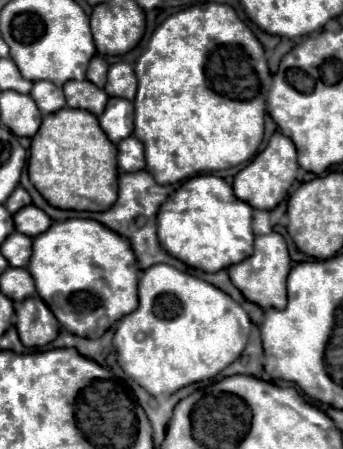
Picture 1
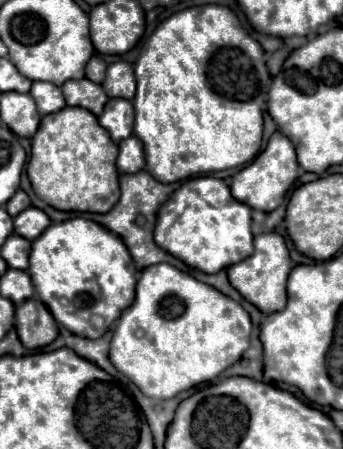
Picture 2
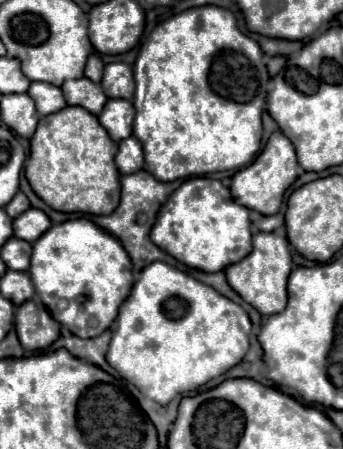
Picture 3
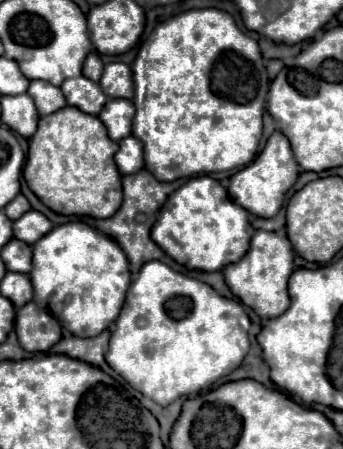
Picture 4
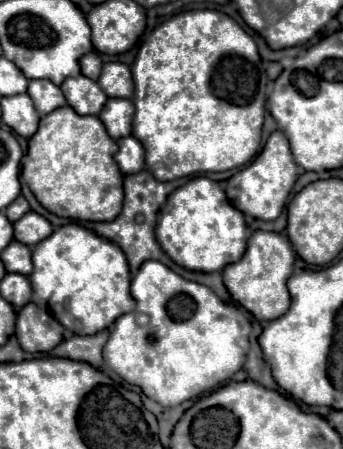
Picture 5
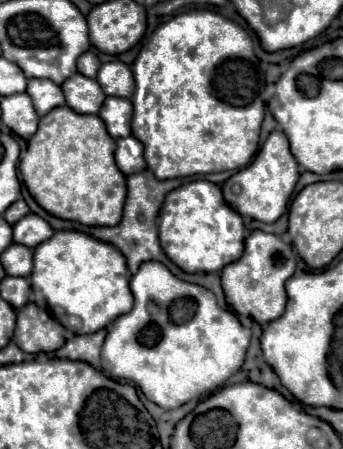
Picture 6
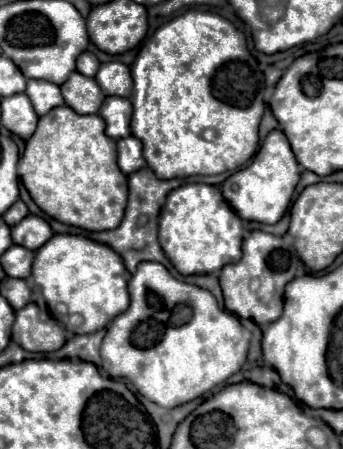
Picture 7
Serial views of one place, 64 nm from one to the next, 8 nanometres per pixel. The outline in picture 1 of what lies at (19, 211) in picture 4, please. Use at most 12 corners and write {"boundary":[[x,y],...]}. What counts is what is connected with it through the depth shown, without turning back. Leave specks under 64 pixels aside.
{"boundary":[[18,186],[6,200],[8,212],[16,214],[30,204],[30,194]]}

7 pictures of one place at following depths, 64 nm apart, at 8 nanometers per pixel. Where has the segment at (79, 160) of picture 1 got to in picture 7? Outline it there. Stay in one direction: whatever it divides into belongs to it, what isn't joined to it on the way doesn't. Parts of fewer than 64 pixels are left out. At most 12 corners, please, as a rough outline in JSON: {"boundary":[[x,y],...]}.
{"boundary":[[98,114],[42,116],[18,162],[38,208],[88,232],[128,198]]}

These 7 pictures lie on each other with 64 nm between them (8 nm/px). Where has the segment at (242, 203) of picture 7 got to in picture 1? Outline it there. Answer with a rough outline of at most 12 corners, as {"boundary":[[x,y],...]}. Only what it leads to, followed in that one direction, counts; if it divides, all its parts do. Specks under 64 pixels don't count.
{"boundary":[[274,132],[234,176],[236,198],[272,210],[296,180],[296,148]]}

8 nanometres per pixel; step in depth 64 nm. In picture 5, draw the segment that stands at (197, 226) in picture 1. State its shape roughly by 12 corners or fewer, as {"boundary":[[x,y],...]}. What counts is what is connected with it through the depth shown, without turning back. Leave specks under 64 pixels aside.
{"boundary":[[218,182],[168,196],[156,236],[178,266],[218,272],[246,250]]}

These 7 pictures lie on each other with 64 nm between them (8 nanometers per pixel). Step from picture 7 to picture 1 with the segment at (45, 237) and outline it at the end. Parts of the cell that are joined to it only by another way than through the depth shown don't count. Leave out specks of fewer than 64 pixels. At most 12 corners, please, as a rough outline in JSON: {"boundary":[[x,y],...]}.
{"boundary":[[34,204],[14,214],[16,230],[28,238],[48,230],[52,220]]}

